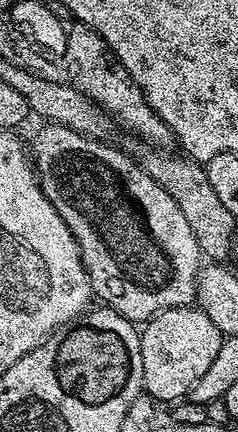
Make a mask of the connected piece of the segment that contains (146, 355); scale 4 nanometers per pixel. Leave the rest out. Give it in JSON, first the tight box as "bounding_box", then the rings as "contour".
{"bounding_box":[140,306,222,401],"contour":[[[195,306],[171,307],[159,311],[154,318],[143,324],[140,331],[144,391],[157,401],[183,400],[191,392],[198,377],[210,369],[214,357],[218,357],[221,342],[222,334],[214,322]]]}

